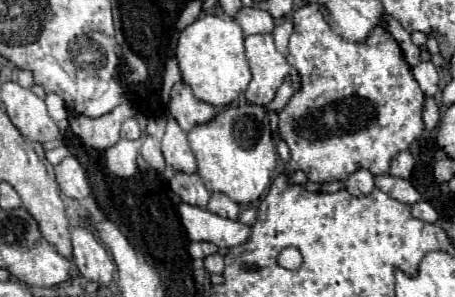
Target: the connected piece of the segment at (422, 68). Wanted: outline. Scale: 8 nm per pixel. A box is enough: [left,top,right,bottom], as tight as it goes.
[413,61,439,97]

